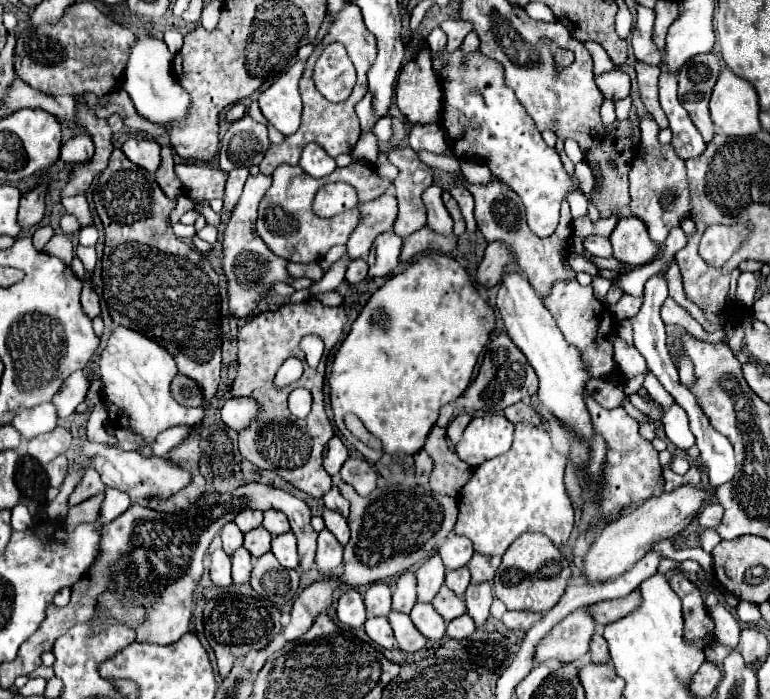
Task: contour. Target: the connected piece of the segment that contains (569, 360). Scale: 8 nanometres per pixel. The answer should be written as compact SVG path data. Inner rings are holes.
M504 272L502 284L498 288L496 306L498 306L498 312L504 320L508 336L524 352L530 366L536 370L536 374L540 378L538 398L542 400L542 404L566 428L574 430L578 436L582 436L584 440L590 442L592 460L588 462L588 476L590 476L590 482L594 482L602 472L606 446L604 446L602 438L598 438L594 434L592 422L590 422L590 416L588 416L588 410L586 410L586 404L584 404L584 388L586 388L586 382L590 380L590 374L586 374L586 364L582 362L578 350L574 350L574 346L570 346L564 340L562 332L558 330L556 322L552 318L552 314L542 304L540 296L534 292L534 288L530 286L528 278L522 272Z

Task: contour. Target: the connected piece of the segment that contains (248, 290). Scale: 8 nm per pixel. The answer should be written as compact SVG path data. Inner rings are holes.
M256 174L256 176L248 176L246 184L244 184L244 192L234 208L234 212L230 214L230 220L226 224L226 232L224 232L224 242L222 242L222 250L224 250L224 274L228 278L228 294L230 294L230 312L236 318L244 318L248 316L248 312L252 312L258 302L266 296L266 292L270 290L270 286L276 280L288 282L294 290L302 290L312 286L310 278L298 278L292 280L286 270L284 270L284 260L276 254L270 252L270 248L262 242L262 238L258 238L256 230L254 230L254 222L256 222L256 210L258 204L262 200L262 196L266 194L266 190L272 184L272 176L266 174Z

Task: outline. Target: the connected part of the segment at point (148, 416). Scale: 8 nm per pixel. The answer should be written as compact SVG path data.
M116 326L100 354L100 378L106 384L104 404L114 426L130 426L146 440L178 424L196 424L204 418L204 408L180 406L170 394L170 382L178 374L174 358L154 340L126 326Z

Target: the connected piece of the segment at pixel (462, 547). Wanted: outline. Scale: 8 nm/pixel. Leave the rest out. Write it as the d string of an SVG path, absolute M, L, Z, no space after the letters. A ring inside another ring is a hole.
M452 534L440 546L438 554L444 560L446 570L456 570L456 568L462 568L462 566L466 566L470 562L474 550L472 550L472 542L468 538L462 538L462 536Z

